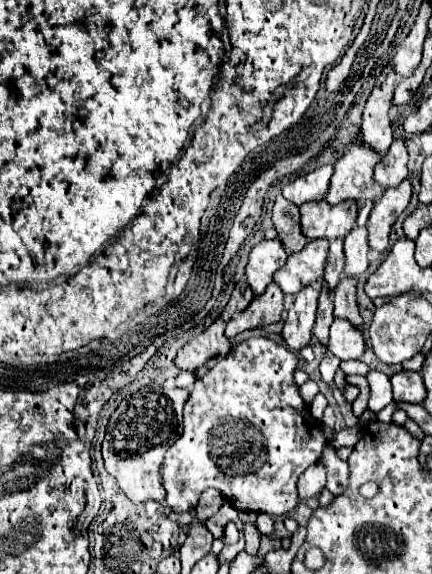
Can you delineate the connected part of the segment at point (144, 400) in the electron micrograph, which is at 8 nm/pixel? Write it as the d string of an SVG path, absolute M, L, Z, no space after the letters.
M160 348L148 360L148 380L142 380L142 384L136 388L132 386L132 396L120 402L106 426L106 438L102 442L106 472L116 478L120 490L134 504L142 504L146 500L164 500L158 468L164 462L164 454L170 444L182 434L182 410L188 400L186 390L174 388L174 378L178 376L174 356L178 350L180 348Z

